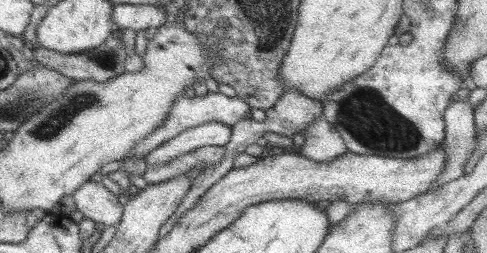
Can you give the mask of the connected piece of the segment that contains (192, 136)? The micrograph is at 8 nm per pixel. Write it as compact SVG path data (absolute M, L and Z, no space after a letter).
M215 121L183 129L179 134L147 153L144 158L146 167L159 166L167 163L169 159L179 157L179 155L197 148L221 148L229 140L230 130L230 126Z

